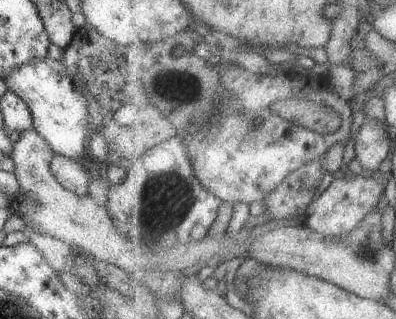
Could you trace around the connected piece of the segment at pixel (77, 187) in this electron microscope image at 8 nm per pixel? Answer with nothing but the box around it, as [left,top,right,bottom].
[50,155,93,197]

